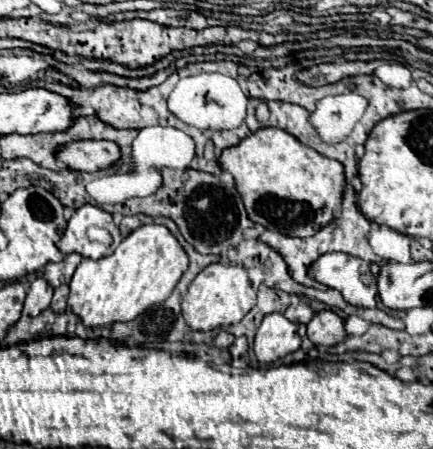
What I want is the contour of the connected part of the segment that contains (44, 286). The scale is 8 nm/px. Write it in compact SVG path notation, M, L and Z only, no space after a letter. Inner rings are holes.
M36 278L28 286L26 302L23 304L23 314L28 316L38 316L42 310L50 306L52 300L52 288L44 278Z

